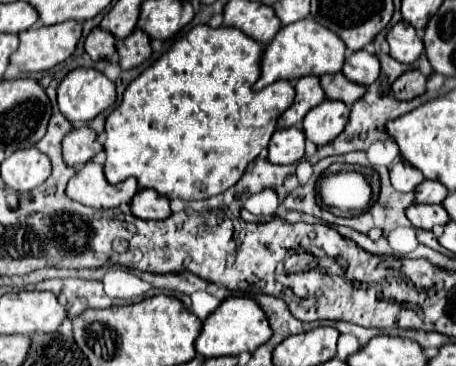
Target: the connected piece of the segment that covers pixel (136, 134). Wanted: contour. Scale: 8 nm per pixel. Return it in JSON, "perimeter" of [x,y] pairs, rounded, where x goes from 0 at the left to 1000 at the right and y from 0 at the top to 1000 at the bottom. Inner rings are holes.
{"perimeter":[[[425,71],[404,104],[386,109],[382,126],[355,148],[329,186],[320,186],[298,219],[285,224],[285,235],[276,240],[272,251],[272,268],[268,268],[268,284],[237,311],[232,322],[232,388],[228,388],[228,415],[232,415],[232,448],[228,448],[228,475],[232,475],[232,492],[241,503],[263,503],[272,497],[276,486],[294,481],[307,503],[307,514],[338,514],[342,525],[360,530],[364,541],[382,546],[382,541],[399,541],[408,552],[421,552],[421,546],[447,546],[447,541],[461,541],[469,530],[487,530],[496,525],[500,514],[509,514],[539,470],[539,454],[588,399],[601,355],[605,355],[605,322],[632,301],[632,290],[640,290],[645,279],[645,240],[636,224],[627,219],[614,219],[614,224],[601,224],[575,246],[553,246],[557,224],[570,213],[570,169],[575,169],[575,126],[557,109],[557,104],[544,104],[544,93],[535,93],[531,82],[522,77],[504,77],[504,71],[482,71],[482,77],[461,77],[461,71]]]}

